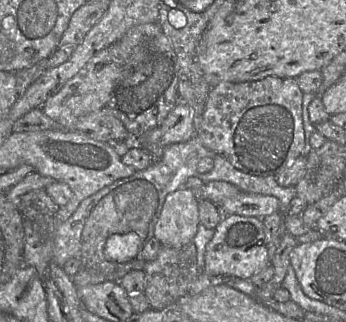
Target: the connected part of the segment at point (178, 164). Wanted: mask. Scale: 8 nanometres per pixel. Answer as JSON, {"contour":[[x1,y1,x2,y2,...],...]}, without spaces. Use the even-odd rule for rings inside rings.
{"contour":[[193,137,186,142,175,143,165,147,161,158,152,161,146,169,136,171,129,177,116,180,85,198,65,222,54,224,53,218,46,217,46,229,42,231,36,224,31,224,24,220,24,265,36,269,44,286,44,281,50,278,51,263,55,263,63,269,67,260,76,258,82,264,80,271,72,277,72,282,77,289,106,281,119,282,123,276,131,271,143,271,146,262,141,259,142,247,154,236,154,226,166,196,181,189,182,185,191,176,198,177,204,184,210,181,223,181,236,186,243,193,273,196,279,200,279,212,282,214,284,214,285,208,296,195,294,186,279,186,276,176,253,176,237,170,224,157,205,148,197,137],[208,157,213,159,213,169,208,173,199,174,197,172,198,162,202,158]]}

